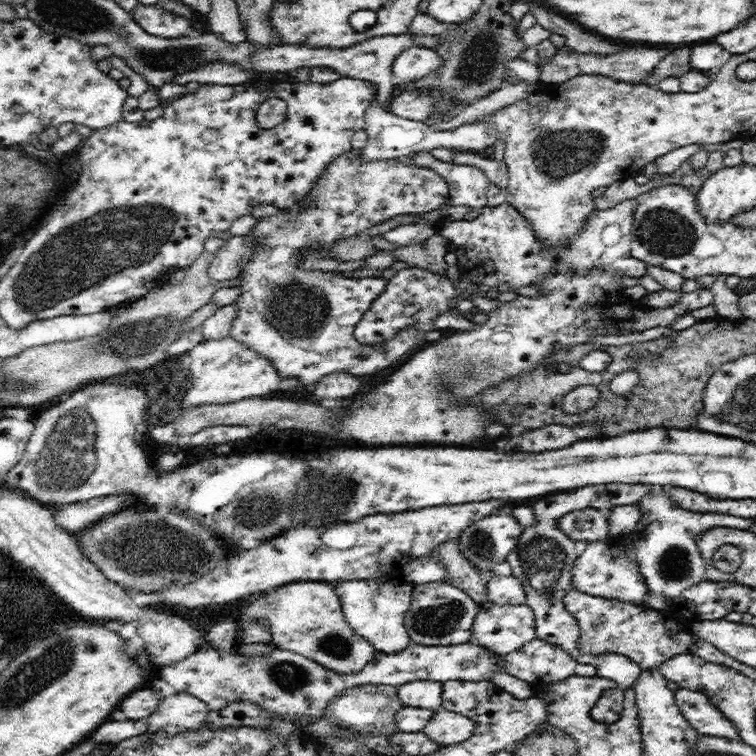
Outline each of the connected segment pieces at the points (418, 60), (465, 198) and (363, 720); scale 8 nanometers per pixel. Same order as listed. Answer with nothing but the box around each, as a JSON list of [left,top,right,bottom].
[[391,44,440,81],[410,152,492,209],[323,684,405,733]]

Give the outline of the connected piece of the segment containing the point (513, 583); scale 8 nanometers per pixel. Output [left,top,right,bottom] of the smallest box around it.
[486,575,526,605]

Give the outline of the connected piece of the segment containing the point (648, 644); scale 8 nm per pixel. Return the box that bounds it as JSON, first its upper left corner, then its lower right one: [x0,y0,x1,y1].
[565,583,690,668]

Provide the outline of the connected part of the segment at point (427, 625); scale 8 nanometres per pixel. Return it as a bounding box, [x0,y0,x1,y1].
[403,582,479,646]

